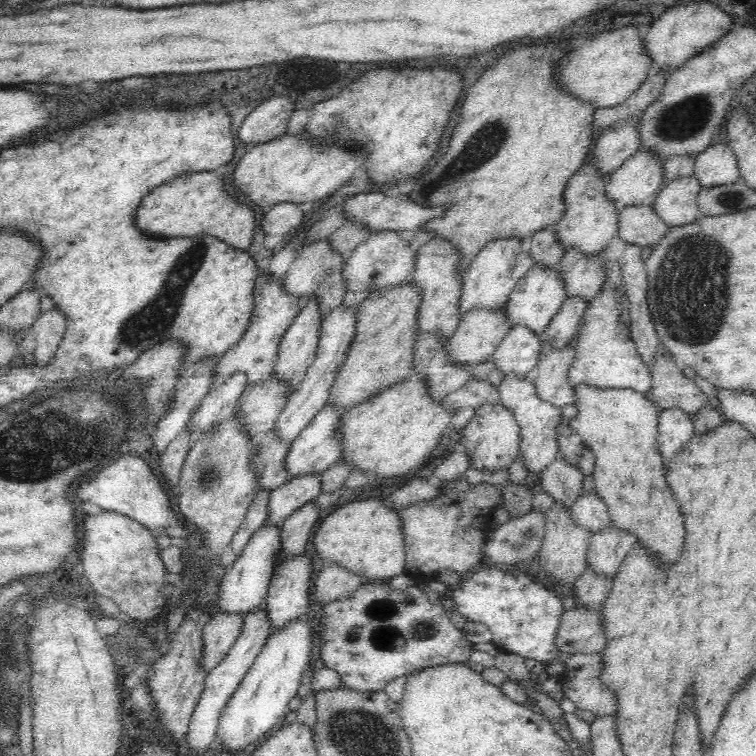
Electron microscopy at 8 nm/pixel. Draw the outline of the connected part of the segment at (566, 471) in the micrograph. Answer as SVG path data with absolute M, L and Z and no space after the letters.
M558 454L556 460L542 472L537 490L548 492L555 502L560 502L570 509L584 493L583 479L584 474L578 465L569 464L564 456Z

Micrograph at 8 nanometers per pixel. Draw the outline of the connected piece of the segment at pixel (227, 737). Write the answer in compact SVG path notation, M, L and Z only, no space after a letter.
M308 616L294 619L270 633L252 666L231 694L219 716L217 734L225 751L230 752L255 746L276 728L278 718L288 712L289 700L297 695L302 672L309 664L314 632Z

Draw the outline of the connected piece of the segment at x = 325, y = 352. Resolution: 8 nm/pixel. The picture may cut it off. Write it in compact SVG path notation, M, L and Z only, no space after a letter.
M344 305L332 309L322 319L315 359L308 367L304 380L302 380L296 390L293 391L286 402L286 406L284 406L284 410L281 410L280 414L278 414L278 418L276 418L276 422L274 422L276 435L278 435L280 439L290 442L296 440L299 432L302 432L314 418L314 415L320 412L320 410L324 408L324 405L326 405L330 388L334 386L334 380L336 380L336 376L338 376L338 368L342 368L342 362L346 360L347 357L346 352L350 350L350 342L352 338L354 338L356 324L358 324L356 308L347 308L344 307Z

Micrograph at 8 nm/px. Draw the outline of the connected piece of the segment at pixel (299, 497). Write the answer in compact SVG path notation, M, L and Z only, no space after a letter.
M306 474L292 478L282 486L271 490L268 504L268 518L265 522L283 524L296 509L314 501L321 494L322 474Z

